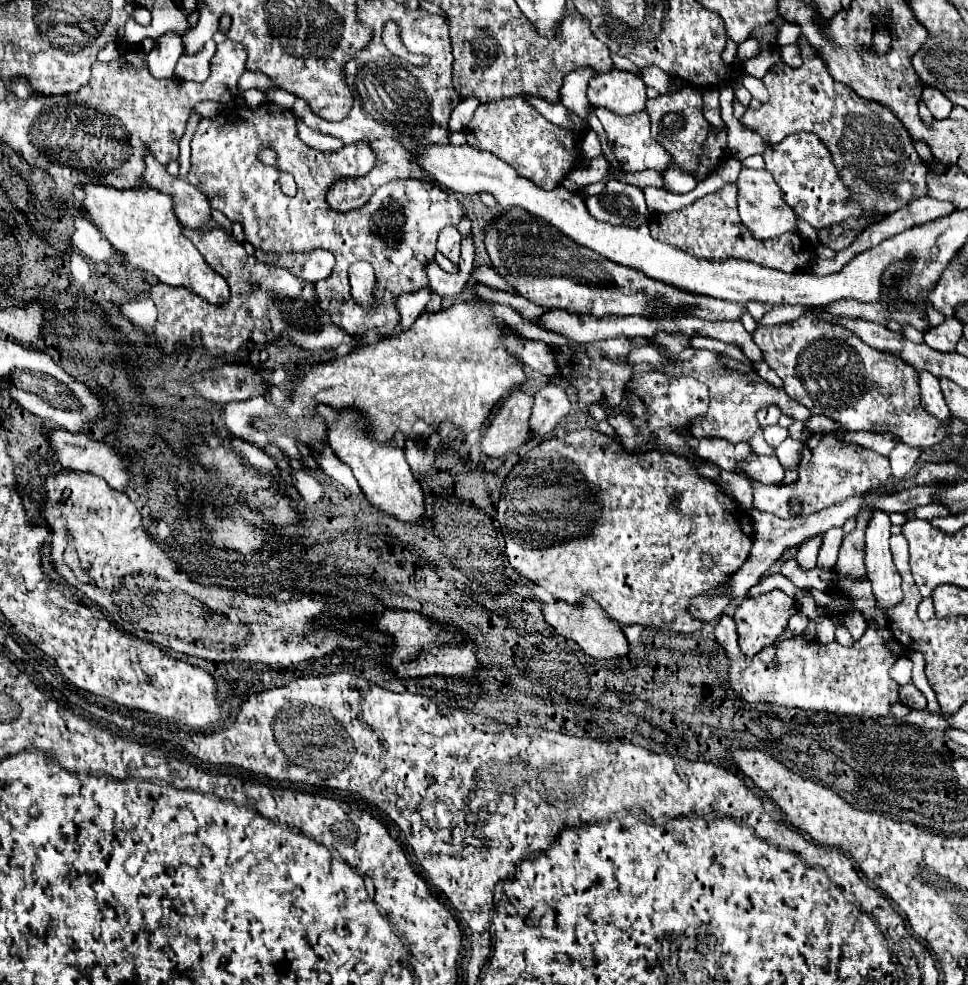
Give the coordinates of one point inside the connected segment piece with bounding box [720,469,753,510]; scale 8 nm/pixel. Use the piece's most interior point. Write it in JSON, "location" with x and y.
{"location":[741,491]}

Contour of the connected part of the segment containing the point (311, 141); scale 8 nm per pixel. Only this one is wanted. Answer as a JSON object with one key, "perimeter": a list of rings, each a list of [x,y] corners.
{"perimeter":[[[299,124],[299,138],[315,148],[315,150],[331,150],[331,152],[337,152],[339,148],[343,148],[345,144],[339,140],[339,138],[333,138],[333,136],[325,136],[321,132],[315,132],[311,128],[307,128],[305,124]]]}

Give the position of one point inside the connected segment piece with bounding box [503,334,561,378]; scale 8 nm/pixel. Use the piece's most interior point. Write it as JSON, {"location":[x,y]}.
{"location":[537,355]}

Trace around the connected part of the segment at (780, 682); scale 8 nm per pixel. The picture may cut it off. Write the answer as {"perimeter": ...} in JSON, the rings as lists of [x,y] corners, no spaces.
{"perimeter":[[[839,580],[839,586],[843,588],[843,592],[853,596],[855,610],[871,612],[871,622],[863,638],[851,647],[841,646],[836,641],[823,646],[819,642],[805,642],[803,636],[795,636],[791,640],[781,640],[771,648],[763,648],[763,652],[753,658],[747,658],[739,654],[735,622],[731,620],[731,616],[721,616],[715,628],[715,640],[731,660],[727,686],[737,700],[747,704],[767,702],[805,712],[823,710],[831,714],[863,718],[889,714],[889,706],[899,702],[899,684],[889,676],[889,668],[895,664],[897,658],[885,648],[885,642],[893,640],[891,630],[885,616],[879,616],[879,610],[875,608],[869,580],[867,584],[851,584],[851,580]]]}

